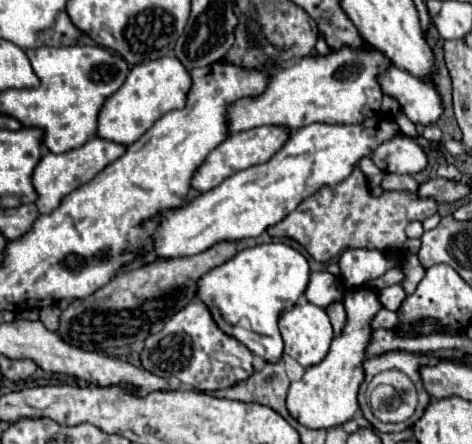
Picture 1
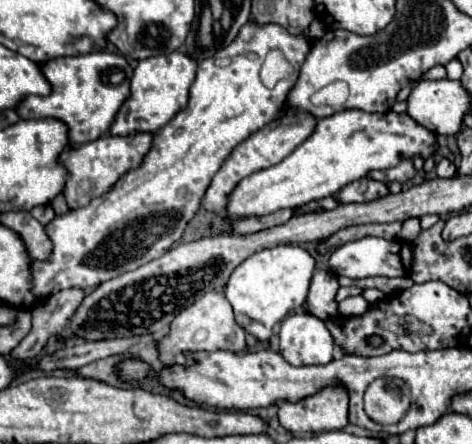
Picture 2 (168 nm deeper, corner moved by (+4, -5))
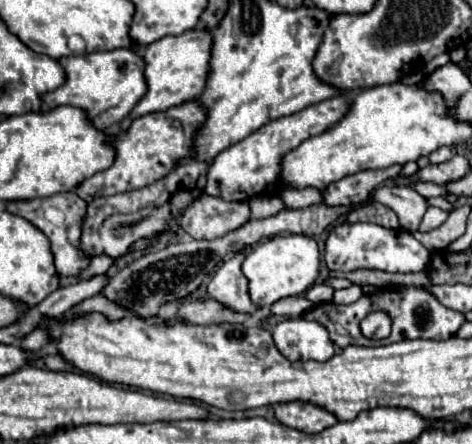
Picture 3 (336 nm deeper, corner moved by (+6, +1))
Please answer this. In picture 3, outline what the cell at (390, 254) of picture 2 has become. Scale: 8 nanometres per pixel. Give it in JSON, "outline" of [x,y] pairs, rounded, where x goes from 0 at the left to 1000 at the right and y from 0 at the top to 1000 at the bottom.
{"outline":[[[722,502],[697,516],[689,543],[689,592],[706,610],[752,610],[752,606],[803,606],[828,615],[879,615],[905,610],[917,565],[900,561],[867,520],[816,516],[794,502]]]}

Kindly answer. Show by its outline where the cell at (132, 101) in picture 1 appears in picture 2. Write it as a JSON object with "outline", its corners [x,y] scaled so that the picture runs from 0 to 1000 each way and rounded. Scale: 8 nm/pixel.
{"outline":[[[375,115],[294,137],[278,173],[278,214],[261,227],[256,245],[248,250],[244,273],[231,286],[231,304],[269,309],[286,300],[337,295],[358,268],[371,264],[375,250],[392,245],[396,223],[400,223],[400,196],[413,178],[413,155],[417,155],[417,142]]]}

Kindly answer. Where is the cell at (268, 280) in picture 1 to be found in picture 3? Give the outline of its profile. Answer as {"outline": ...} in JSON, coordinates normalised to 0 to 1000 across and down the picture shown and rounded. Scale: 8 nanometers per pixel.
{"outline":[[[587,529],[536,561],[515,588],[515,615],[528,628],[528,664],[540,687],[574,687],[600,669],[642,664],[676,619],[680,574],[655,529]]]}

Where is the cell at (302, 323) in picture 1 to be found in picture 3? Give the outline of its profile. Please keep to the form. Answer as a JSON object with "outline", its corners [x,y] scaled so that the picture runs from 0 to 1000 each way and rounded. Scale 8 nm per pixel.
{"outline":[[[612,718],[578,741],[578,764],[600,804],[612,813],[693,813],[710,800],[693,741],[672,723]]]}

